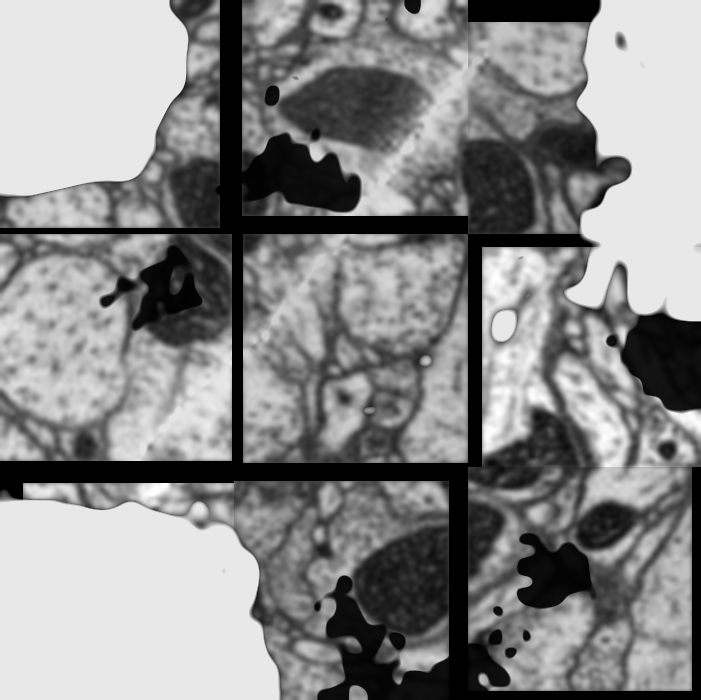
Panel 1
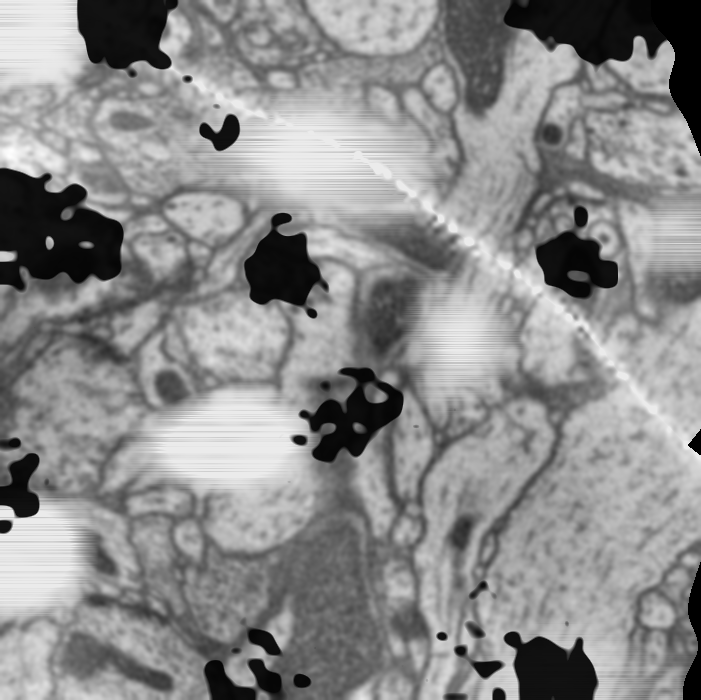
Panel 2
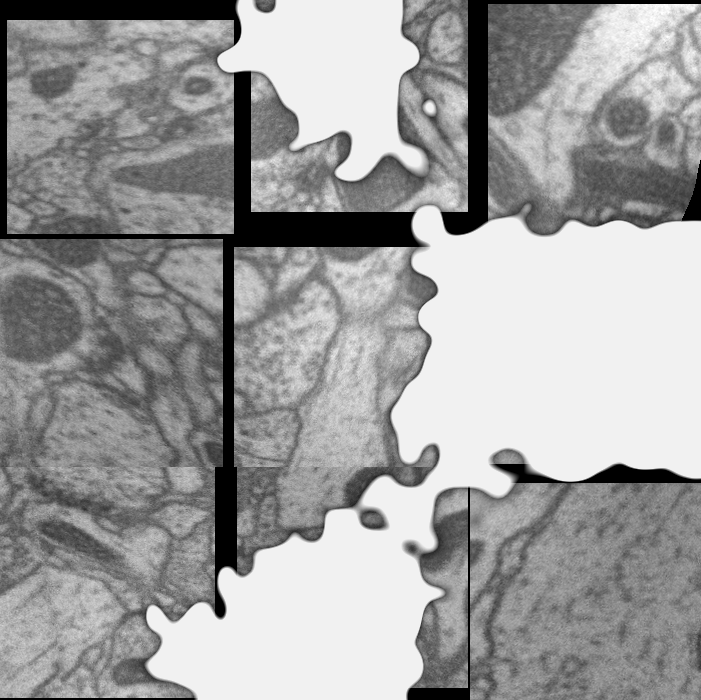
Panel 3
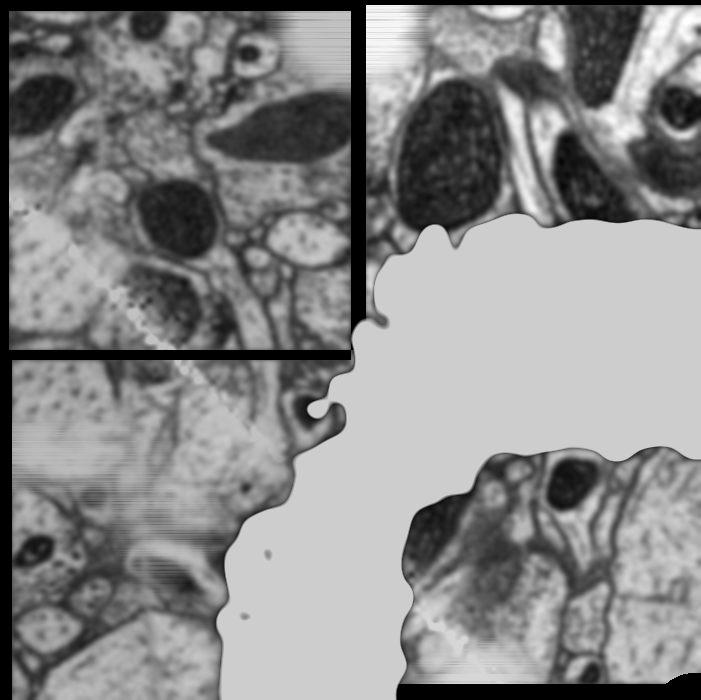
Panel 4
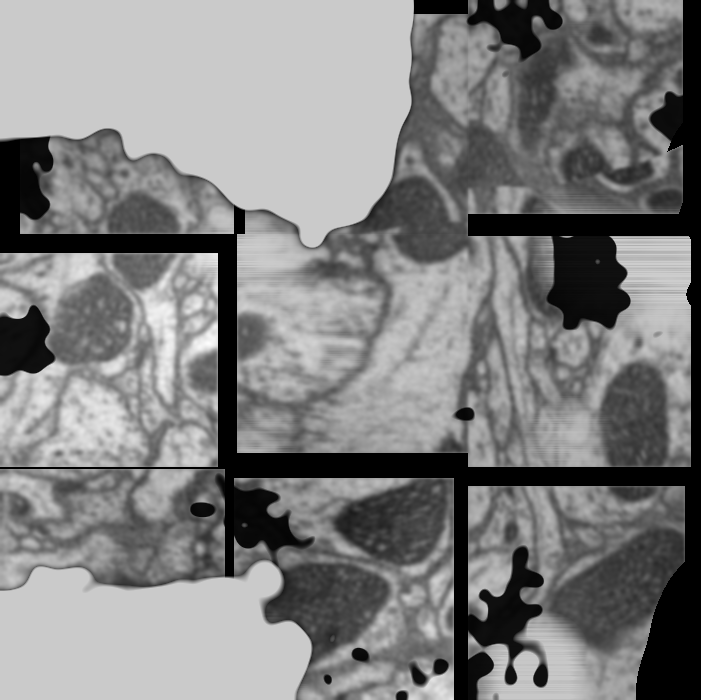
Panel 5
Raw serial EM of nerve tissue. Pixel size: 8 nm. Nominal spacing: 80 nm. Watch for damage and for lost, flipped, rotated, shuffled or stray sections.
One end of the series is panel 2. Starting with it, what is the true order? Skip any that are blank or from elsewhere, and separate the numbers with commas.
2, 3, 4, 1, 5

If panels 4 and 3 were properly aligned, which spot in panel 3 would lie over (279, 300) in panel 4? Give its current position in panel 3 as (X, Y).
(191, 344)

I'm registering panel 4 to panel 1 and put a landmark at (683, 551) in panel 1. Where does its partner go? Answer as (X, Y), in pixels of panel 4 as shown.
(649, 508)

